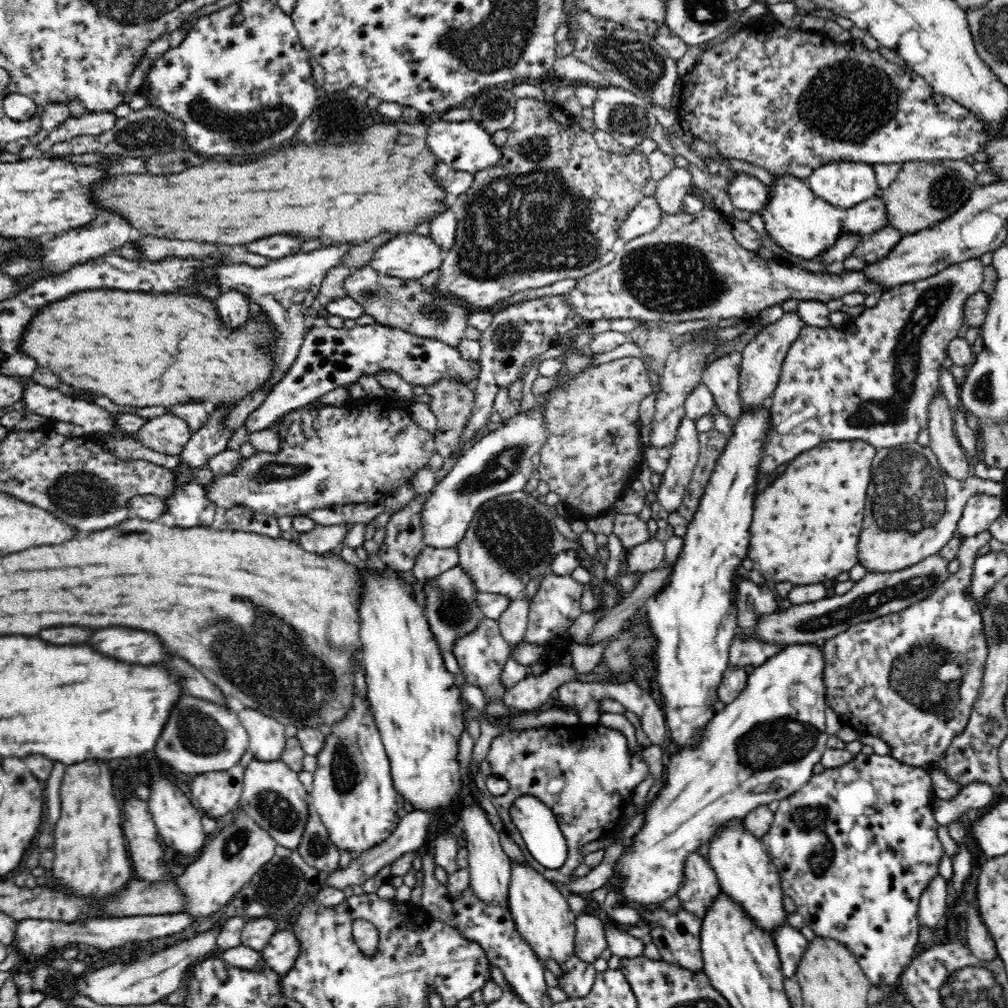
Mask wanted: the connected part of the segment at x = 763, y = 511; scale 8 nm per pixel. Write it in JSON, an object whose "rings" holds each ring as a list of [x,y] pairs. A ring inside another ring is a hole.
{"rings":[[[831,440],[803,452],[792,459],[782,476],[772,481],[756,498],[751,522],[747,563],[773,585],[792,582],[794,585],[830,584],[842,572],[849,572],[856,560],[858,534],[862,530],[862,512],[866,490],[871,481],[872,461],[877,448],[863,440]]]}

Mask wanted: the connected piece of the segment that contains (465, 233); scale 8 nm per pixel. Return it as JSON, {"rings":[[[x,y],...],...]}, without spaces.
{"rings":[[[519,98],[515,104],[513,120],[509,128],[506,142],[502,151],[500,163],[492,168],[480,170],[474,173],[474,182],[470,190],[451,199],[451,211],[455,214],[457,220],[456,238],[454,244],[444,255],[441,262],[442,275],[434,284],[433,290],[443,296],[452,296],[456,298],[463,306],[467,306],[473,311],[483,308],[492,307],[497,303],[514,296],[517,292],[525,290],[534,290],[545,286],[550,286],[558,281],[566,279],[580,279],[590,274],[599,265],[600,259],[618,240],[618,228],[622,220],[628,217],[628,213],[640,200],[642,187],[651,176],[651,169],[647,157],[642,153],[628,153],[620,155],[618,153],[609,153],[598,147],[593,138],[593,134],[582,129],[574,119],[563,111],[554,101],[539,101],[534,98]]]}

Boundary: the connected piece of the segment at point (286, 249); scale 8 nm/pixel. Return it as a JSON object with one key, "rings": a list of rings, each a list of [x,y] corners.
{"rings":[[[276,234],[270,238],[263,238],[245,244],[245,249],[260,256],[268,256],[273,260],[278,260],[288,255],[300,252],[300,246],[305,242],[305,238],[292,238],[284,234]]]}

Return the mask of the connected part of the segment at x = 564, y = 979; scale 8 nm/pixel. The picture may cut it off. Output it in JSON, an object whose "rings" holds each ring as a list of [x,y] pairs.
{"rings":[[[572,954],[566,962],[560,964],[560,968],[565,975],[558,977],[560,989],[570,995],[570,998],[576,999],[586,996],[594,986],[597,971],[590,962],[580,960],[578,956]]]}

